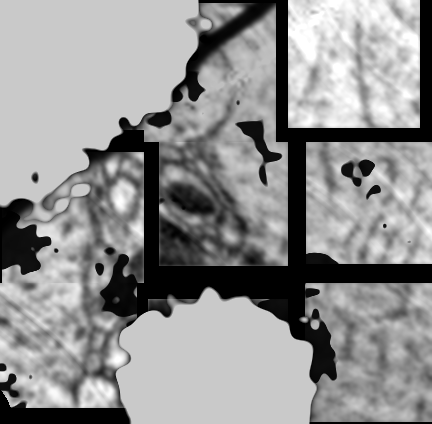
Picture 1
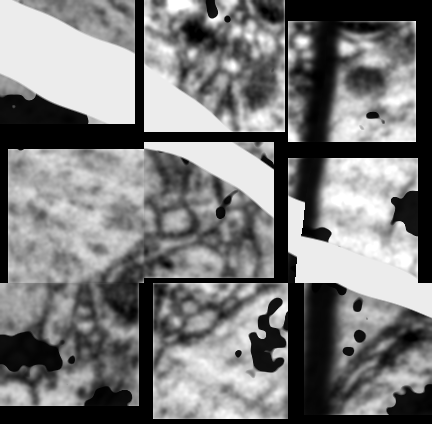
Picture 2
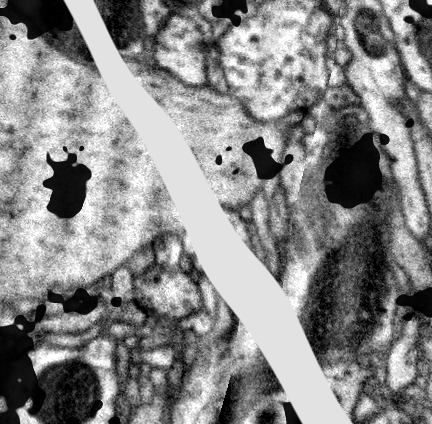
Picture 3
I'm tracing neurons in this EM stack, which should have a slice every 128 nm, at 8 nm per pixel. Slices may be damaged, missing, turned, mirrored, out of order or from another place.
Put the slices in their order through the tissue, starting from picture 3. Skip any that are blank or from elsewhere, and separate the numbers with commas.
3, 2, 1

